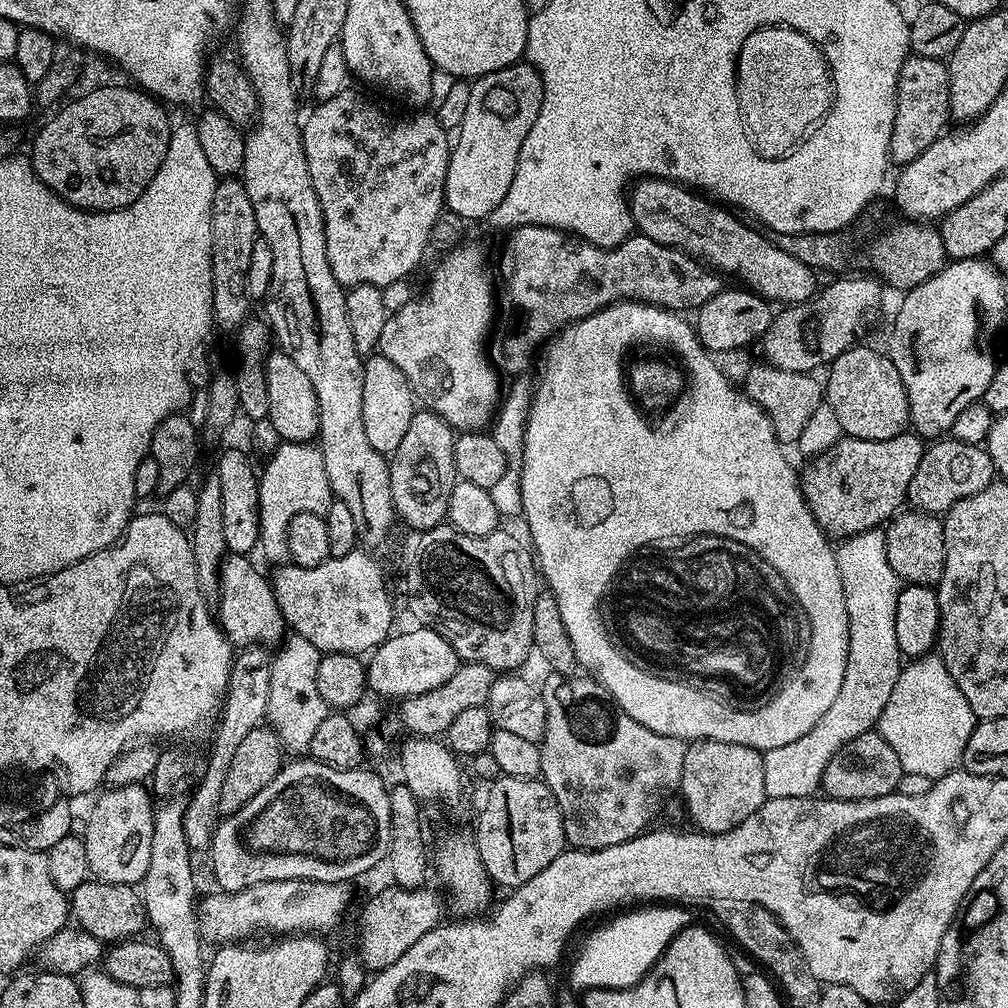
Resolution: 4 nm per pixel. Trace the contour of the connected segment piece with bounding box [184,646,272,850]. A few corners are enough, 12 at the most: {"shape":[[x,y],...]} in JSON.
{"shape":[[235,653],[212,753],[184,805],[186,842],[207,849],[226,770],[268,715],[271,663]]}

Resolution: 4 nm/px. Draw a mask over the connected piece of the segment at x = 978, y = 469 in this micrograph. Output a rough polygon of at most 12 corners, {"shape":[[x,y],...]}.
{"shape":[[925,447],[907,503],[943,514],[993,483],[987,447]]}

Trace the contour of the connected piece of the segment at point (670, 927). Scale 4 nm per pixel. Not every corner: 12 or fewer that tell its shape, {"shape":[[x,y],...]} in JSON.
{"shape":[[660,902],[594,929],[571,987],[634,986],[689,927],[687,907]]}

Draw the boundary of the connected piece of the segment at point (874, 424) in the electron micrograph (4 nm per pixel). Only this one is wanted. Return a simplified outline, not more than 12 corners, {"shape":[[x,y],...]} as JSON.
{"shape":[[883,351],[833,360],[826,403],[845,437],[909,427],[906,386]]}

